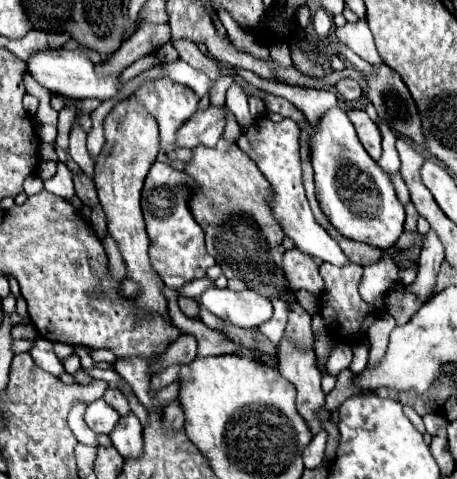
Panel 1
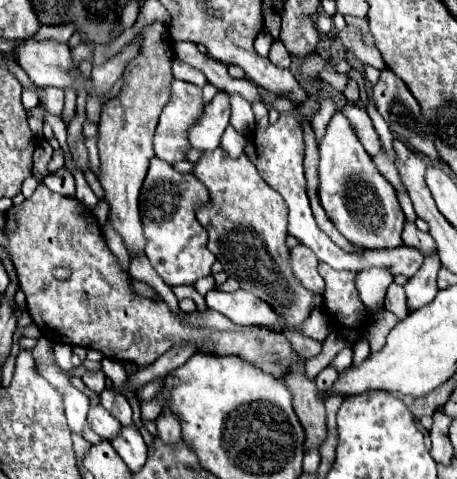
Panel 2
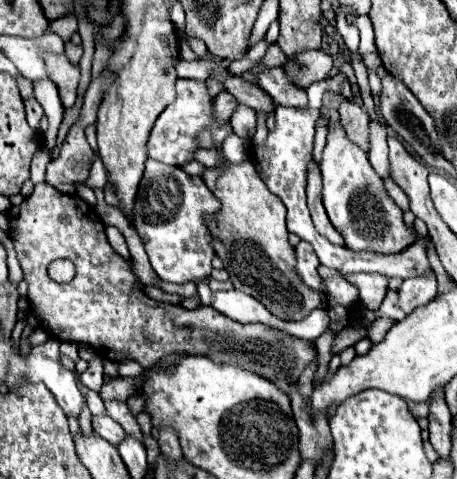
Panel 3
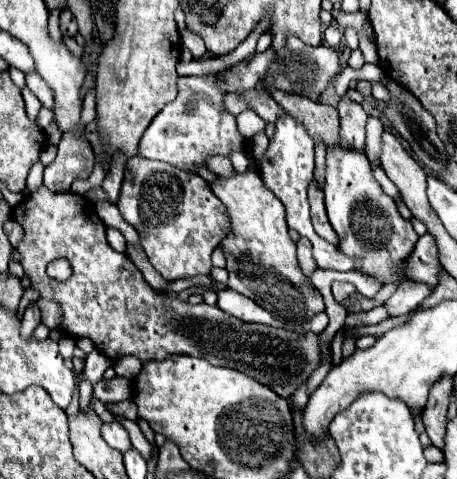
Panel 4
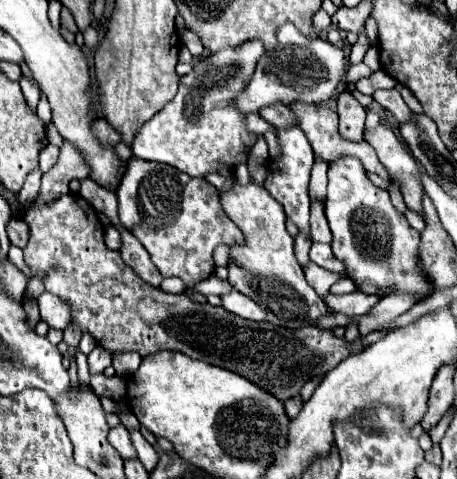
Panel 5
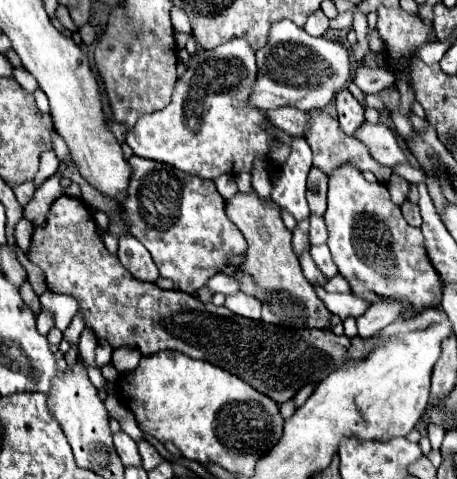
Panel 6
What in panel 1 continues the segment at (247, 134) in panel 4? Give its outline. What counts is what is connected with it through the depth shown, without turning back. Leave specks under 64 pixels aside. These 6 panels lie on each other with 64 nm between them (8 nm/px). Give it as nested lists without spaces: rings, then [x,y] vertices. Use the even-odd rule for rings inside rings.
[[[232,84],[226,92],[226,106],[234,112],[238,124],[246,124],[246,120],[250,120],[250,112],[248,112],[248,102],[246,102],[246,92],[240,84]]]

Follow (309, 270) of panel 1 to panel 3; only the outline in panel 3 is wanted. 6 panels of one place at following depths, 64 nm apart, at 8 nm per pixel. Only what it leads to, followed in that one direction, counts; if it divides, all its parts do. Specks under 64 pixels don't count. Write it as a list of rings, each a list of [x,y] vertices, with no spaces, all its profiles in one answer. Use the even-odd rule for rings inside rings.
[[[300,242],[296,246],[296,260],[298,260],[296,272],[302,278],[302,282],[312,290],[322,292],[322,278],[320,278],[320,274],[316,270],[320,262],[318,262],[318,256],[314,254],[314,250],[312,250],[312,246],[308,242]]]

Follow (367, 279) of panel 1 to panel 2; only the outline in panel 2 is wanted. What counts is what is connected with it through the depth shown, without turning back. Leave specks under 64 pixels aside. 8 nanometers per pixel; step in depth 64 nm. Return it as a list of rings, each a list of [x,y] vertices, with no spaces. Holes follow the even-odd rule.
[[[372,268],[361,271],[356,278],[356,288],[362,302],[374,312],[382,308],[388,286],[394,282],[394,276],[386,268]]]

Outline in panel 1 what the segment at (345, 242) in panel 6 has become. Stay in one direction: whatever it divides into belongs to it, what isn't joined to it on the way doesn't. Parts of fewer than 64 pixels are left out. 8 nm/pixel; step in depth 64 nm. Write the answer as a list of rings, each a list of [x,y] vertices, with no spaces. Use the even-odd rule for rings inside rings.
[[[336,106],[320,118],[314,128],[310,148],[316,198],[332,226],[346,238],[366,242],[382,250],[390,248],[404,230],[404,206],[398,202],[388,176],[362,148],[344,108]]]

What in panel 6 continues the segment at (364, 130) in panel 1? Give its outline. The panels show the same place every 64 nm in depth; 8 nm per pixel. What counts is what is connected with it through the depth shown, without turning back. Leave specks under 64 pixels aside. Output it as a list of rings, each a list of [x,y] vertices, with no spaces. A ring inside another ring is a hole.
[[[342,88],[336,94],[336,110],[338,110],[338,122],[340,130],[348,136],[356,134],[356,128],[364,124],[364,108],[362,104],[348,92],[348,88]]]

